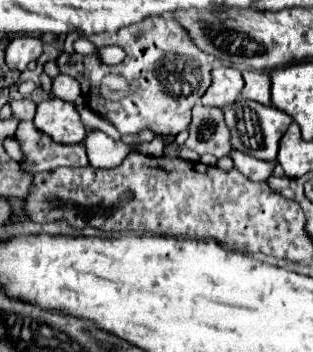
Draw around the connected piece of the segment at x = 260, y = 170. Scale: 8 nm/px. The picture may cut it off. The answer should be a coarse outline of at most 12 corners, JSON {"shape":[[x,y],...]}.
{"shape":[[231,152],[235,168],[249,180],[267,182],[275,162]]}

